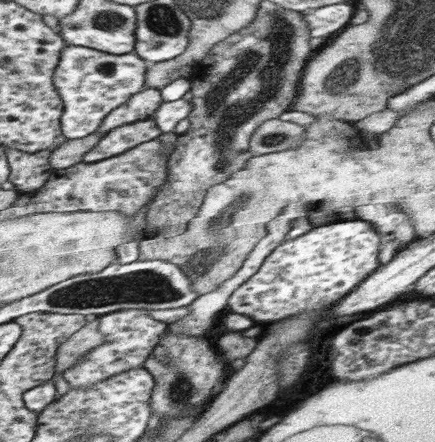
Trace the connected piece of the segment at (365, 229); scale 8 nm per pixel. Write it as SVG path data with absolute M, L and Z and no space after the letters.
M346 220L320 225L294 240L285 240L264 259L258 272L230 294L226 310L245 314L256 322L276 322L304 310L330 306L382 266L378 264L380 238L372 224Z

